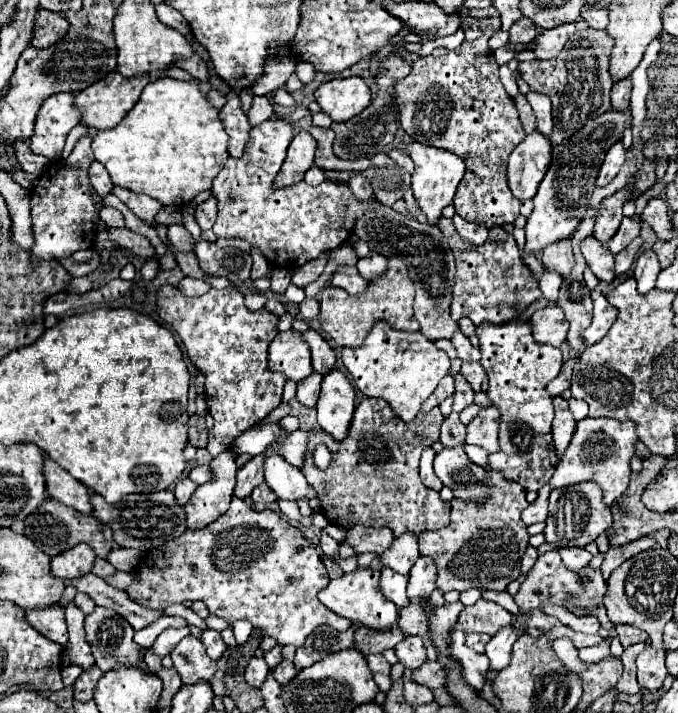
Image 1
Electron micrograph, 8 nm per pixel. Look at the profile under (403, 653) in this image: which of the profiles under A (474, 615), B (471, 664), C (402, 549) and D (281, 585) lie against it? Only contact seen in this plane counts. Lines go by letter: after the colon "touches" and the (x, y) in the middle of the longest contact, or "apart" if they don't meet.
A: apart
B: apart
C: apart
D: apart

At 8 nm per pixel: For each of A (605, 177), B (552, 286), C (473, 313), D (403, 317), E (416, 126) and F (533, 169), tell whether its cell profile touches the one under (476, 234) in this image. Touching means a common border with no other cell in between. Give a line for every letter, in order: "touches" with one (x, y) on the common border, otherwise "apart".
A: apart
B: apart
C: touches (467, 239)
D: apart
E: touches (473, 220)
F: apart

